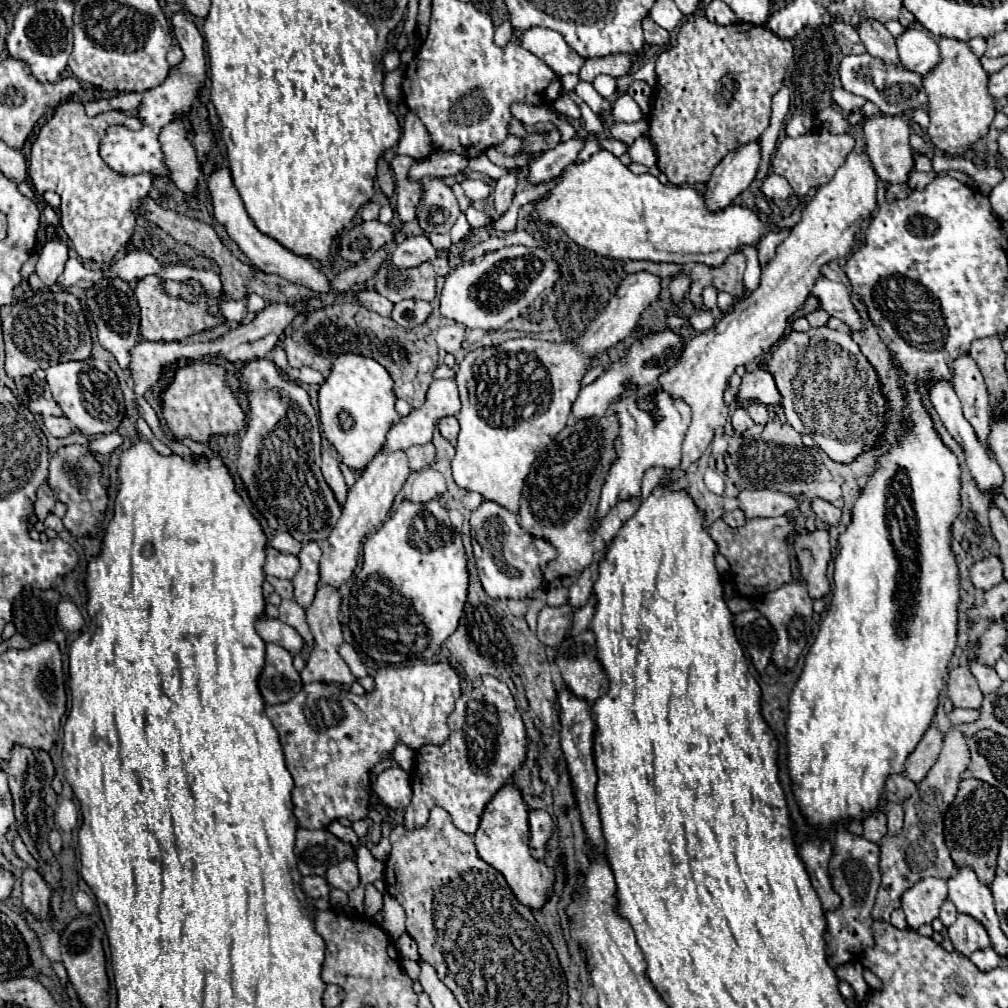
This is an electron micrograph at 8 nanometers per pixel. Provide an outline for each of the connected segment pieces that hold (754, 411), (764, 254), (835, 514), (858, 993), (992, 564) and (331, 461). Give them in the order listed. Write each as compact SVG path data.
M749 401L747 403L747 413L751 415L751 419L755 423L761 423L765 425L769 421L769 415L767 415L767 407L763 403L757 403L757 401Z
M781 229L779 233L775 233L775 235L765 235L765 237L761 239L761 243L757 245L759 265L761 265L761 267L765 267L765 265L773 259L773 253L775 253L777 245L779 245L781 241L785 241L787 235L789 235L789 229Z
M813 499L813 501L811 501L811 507L813 507L813 511L817 513L817 517L819 517L821 521L829 523L829 525L837 525L837 523L841 521L841 509L833 507L831 503L827 503L827 501L823 501L823 499Z
M847 963L840 965L835 969L839 980L849 983L854 991L855 998L858 1000L859 1006L862 1005L866 993L869 990L868 984L863 977L863 966L861 963Z
M987 557L971 567L971 583L977 589L991 589L1003 581L1003 565L997 557Z
M323 445L323 449L321 449L321 459L323 459L321 471L323 471L325 481L327 481L329 487L333 489L337 501L339 501L339 503L345 503L345 497L347 497L347 485L345 485L345 481L343 481L341 469L339 469L337 453L335 453L329 445Z

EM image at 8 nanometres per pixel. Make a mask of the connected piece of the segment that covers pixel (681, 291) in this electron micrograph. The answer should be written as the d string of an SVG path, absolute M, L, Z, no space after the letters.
M685 273L675 275L673 281L671 281L671 299L673 301L681 301L689 293L689 285L691 285L689 275L685 275Z

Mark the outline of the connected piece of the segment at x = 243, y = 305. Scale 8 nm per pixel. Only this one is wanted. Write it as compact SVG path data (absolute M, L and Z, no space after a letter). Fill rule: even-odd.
M247 295L239 301L229 301L229 303L221 303L219 307L211 309L213 313L223 313L231 323L241 323L247 315Z

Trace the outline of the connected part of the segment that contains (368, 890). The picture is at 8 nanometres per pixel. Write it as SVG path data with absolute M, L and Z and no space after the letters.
M375 885L365 887L365 911L367 915L375 915L383 907L383 895L375 889Z

